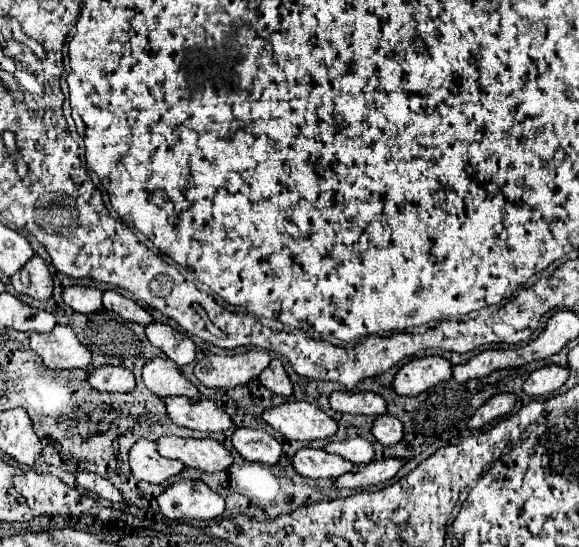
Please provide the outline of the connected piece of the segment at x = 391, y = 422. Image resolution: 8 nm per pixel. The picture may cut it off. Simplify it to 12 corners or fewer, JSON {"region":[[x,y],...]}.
{"region":[[383,414],[373,424],[373,436],[383,446],[403,440],[403,424]]}

